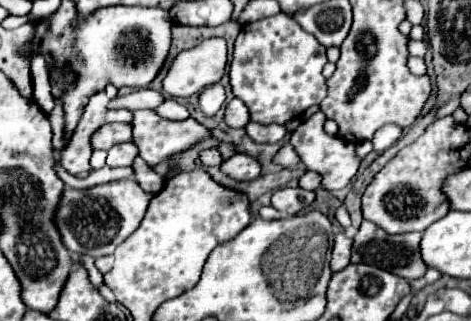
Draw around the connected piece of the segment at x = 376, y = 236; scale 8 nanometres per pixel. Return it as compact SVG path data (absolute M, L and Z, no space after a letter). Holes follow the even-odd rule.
M363 221L361 229L355 235L353 241L353 255L351 261L353 263L361 263L361 261L369 261L375 267L387 269L393 275L399 275L403 279L417 279L423 277L427 271L427 265L421 259L421 251L419 251L419 243L421 243L421 233L401 233L401 235L389 235L385 233L381 227L377 227L371 221ZM371 247L371 253L369 253Z

